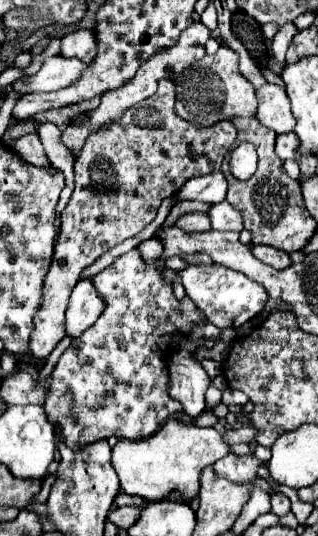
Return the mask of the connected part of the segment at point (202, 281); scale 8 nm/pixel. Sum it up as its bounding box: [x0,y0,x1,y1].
[178,264,268,328]

